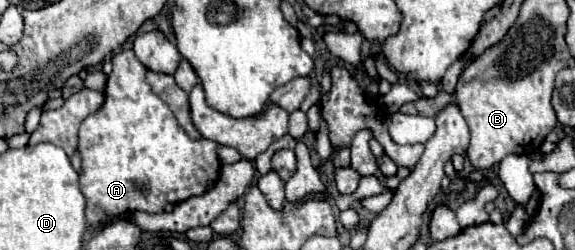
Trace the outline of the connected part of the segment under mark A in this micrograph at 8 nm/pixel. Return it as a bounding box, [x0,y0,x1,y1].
[79,50,221,228]

